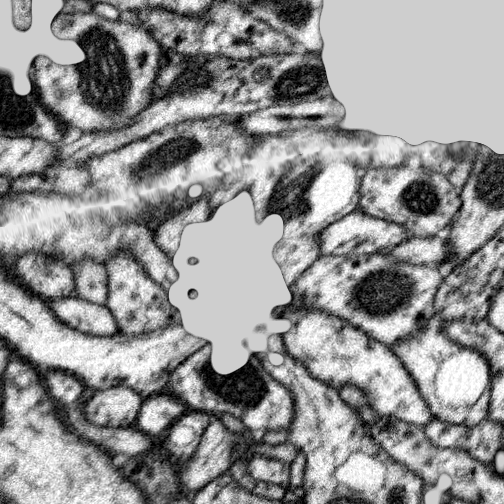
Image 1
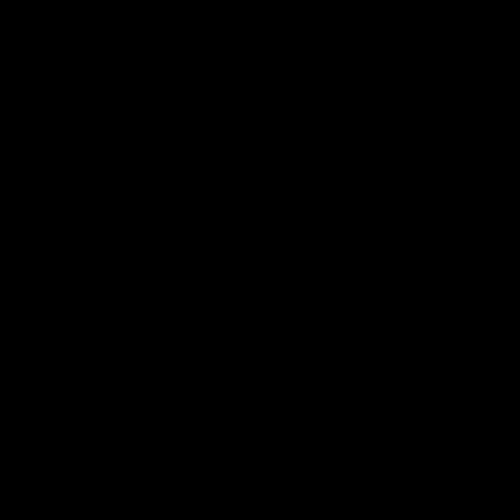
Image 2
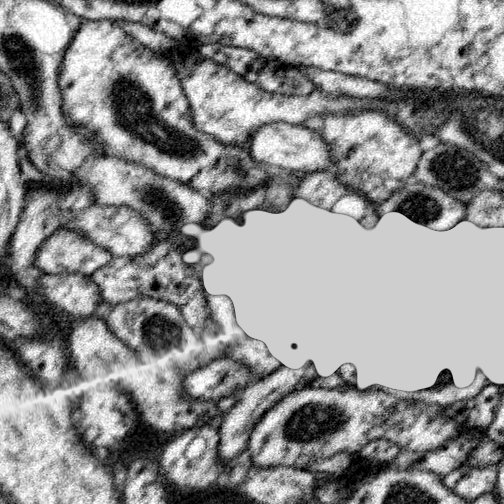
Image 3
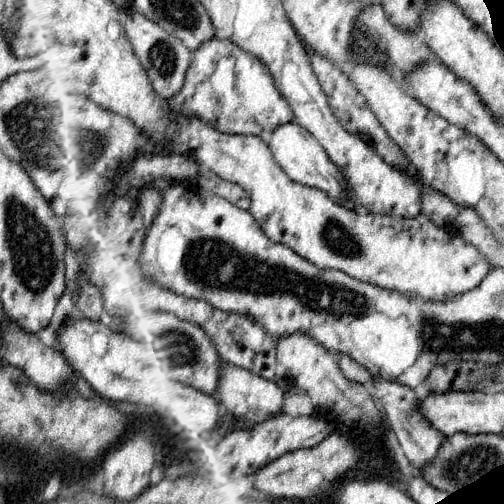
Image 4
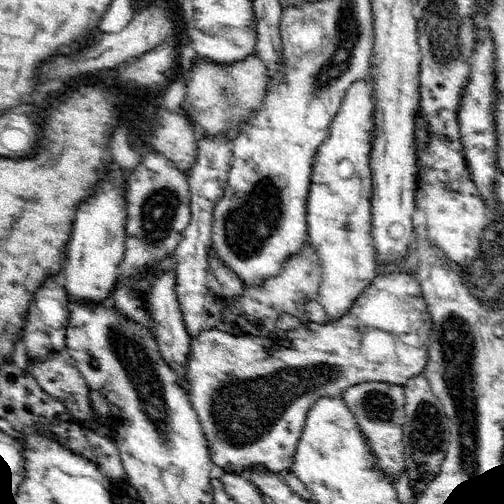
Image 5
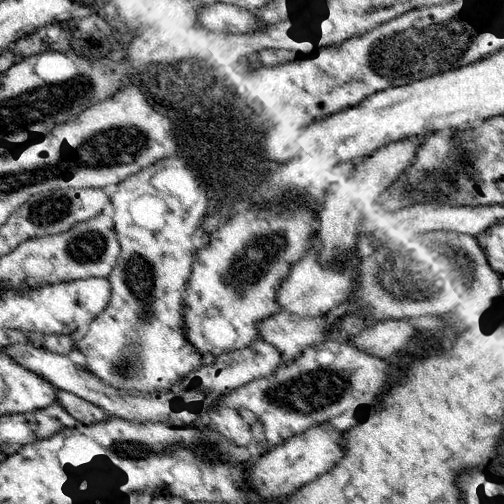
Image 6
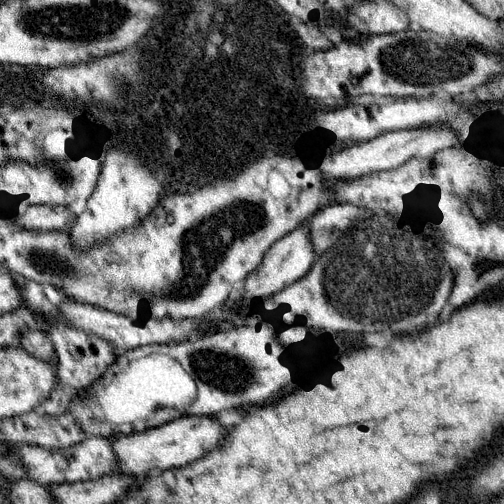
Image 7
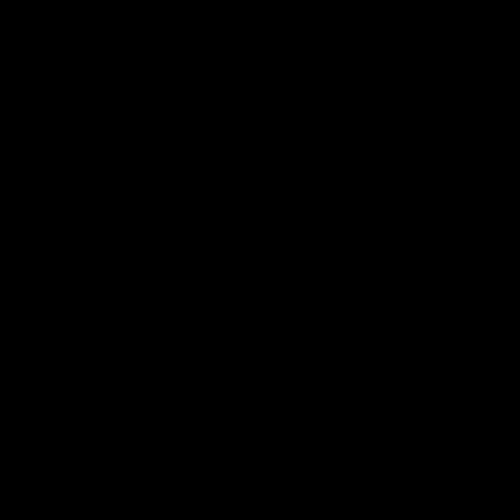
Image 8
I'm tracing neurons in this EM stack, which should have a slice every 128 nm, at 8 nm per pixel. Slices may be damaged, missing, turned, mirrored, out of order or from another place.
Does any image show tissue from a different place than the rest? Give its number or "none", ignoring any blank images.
none

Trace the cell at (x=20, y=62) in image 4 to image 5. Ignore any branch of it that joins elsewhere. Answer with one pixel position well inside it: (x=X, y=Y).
(x=247, y=495)

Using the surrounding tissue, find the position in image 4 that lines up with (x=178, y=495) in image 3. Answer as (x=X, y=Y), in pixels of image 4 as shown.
(x=36, y=414)

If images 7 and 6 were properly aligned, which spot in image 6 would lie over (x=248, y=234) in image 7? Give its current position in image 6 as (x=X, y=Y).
(x=275, y=260)

